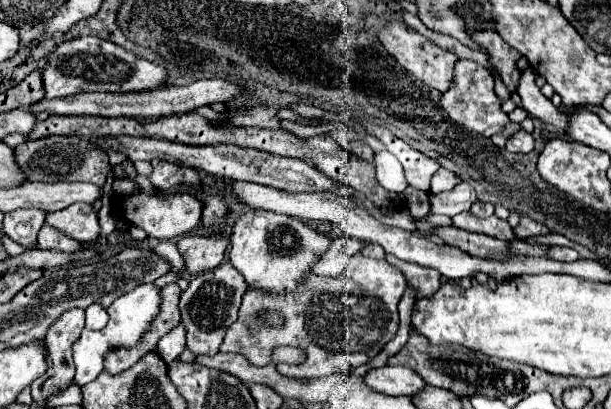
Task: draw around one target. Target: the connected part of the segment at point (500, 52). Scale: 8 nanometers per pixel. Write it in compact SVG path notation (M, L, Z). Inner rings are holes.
M479 31L479 35L475 35L473 39L487 49L489 59L497 67L503 83L507 85L509 91L513 91L515 89L515 49L507 45L495 31Z

